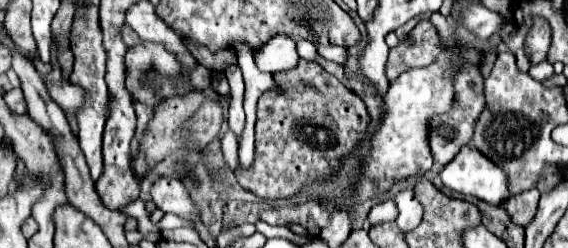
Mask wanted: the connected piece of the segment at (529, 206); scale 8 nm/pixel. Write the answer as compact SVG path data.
M531 189L531 191L519 193L517 197L507 197L501 203L501 207L511 215L511 219L515 219L515 223L527 225L535 217L537 201L539 201L539 191Z

